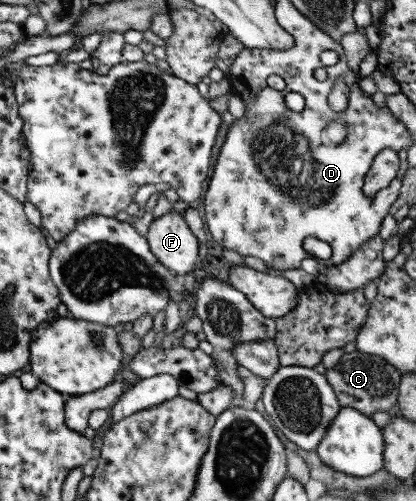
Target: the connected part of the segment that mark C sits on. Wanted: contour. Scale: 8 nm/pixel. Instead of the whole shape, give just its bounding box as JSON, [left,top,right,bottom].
[323,350,399,418]

